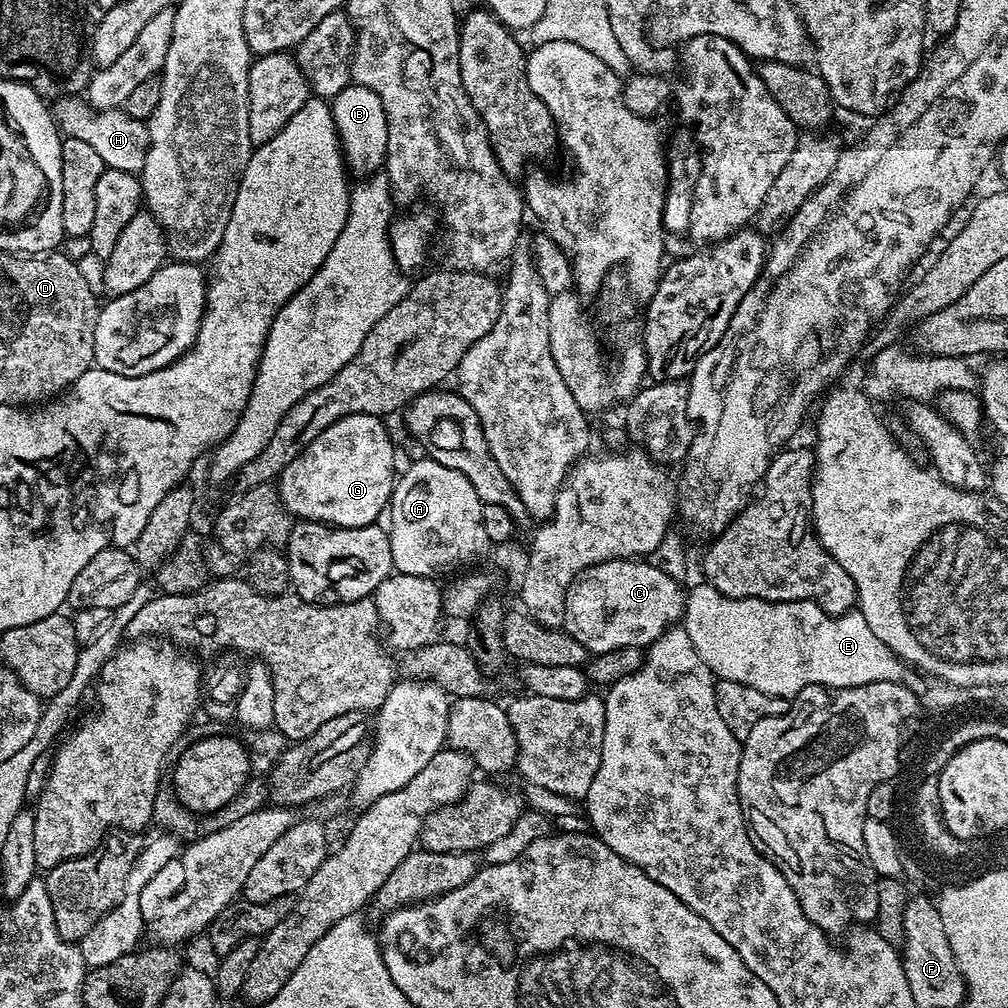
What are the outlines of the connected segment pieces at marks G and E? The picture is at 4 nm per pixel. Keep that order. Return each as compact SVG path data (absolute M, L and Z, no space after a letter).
M358 413L342 417L322 430L280 472L278 491L287 512L301 521L314 520L318 524L331 524L333 528L361 528L377 523L389 507L392 489L398 479L396 448L392 445L392 436L384 423L379 416Z
M700 582L697 588L688 588L684 601L682 627L690 634L694 650L710 666L713 676L754 686L762 694L795 698L806 686L823 688L857 688L863 684L876 684L880 680L892 681L892 670L901 661L870 630L864 613L859 610L831 616L813 600L739 600L722 594L713 584Z

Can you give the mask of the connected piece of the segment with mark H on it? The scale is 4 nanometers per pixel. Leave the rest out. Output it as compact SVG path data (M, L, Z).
M80 96L61 97L54 106L54 116L65 137L80 138L96 149L101 155L105 167L141 173L144 169L145 156L148 153L149 134L147 125L138 119L130 118L123 109L112 108L110 111L96 112Z

